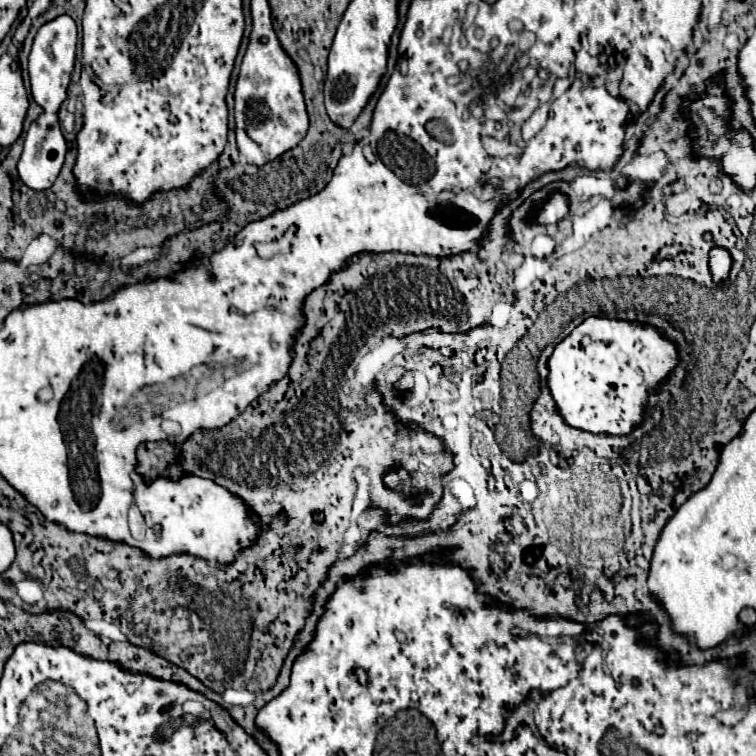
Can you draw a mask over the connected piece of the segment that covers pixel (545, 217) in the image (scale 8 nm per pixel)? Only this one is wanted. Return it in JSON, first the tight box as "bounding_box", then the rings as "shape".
{"bounding_box":[535,193,567,223],"shape":[[[553,193],[547,203],[543,203],[541,211],[535,215],[537,223],[559,223],[567,215],[567,197],[563,193]]]}

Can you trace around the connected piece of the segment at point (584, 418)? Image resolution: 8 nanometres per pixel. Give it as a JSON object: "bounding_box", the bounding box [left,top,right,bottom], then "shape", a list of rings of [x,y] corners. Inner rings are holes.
{"bounding_box":[549,317,677,435],"shape":[[[589,317],[567,339],[555,345],[553,357],[549,359],[549,387],[553,399],[557,401],[559,413],[565,417],[567,425],[591,433],[629,435],[641,421],[641,413],[647,405],[649,391],[657,389],[675,365],[677,365],[675,345],[663,339],[653,327],[605,317]],[[583,337],[587,337],[587,347],[581,347]]]}

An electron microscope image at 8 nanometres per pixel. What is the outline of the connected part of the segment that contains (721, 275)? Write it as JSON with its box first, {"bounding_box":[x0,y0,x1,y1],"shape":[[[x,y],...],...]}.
{"bounding_box":[709,247,731,285],"shape":[[[713,247],[709,251],[709,271],[713,277],[713,283],[723,285],[725,281],[729,281],[729,273],[731,273],[731,253],[725,247]]]}

